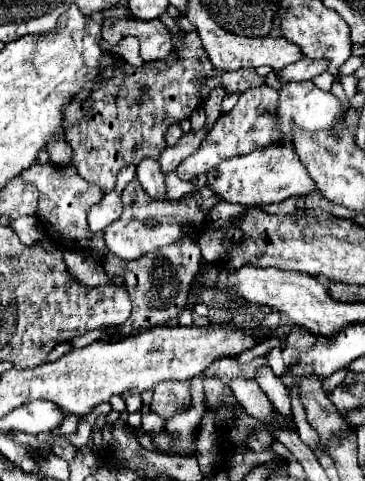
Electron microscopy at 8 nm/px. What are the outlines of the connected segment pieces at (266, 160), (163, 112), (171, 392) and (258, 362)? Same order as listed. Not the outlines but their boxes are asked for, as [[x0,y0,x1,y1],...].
[[206,146,316,206],[64,30,266,194],[150,382,190,420],[204,358,268,382]]

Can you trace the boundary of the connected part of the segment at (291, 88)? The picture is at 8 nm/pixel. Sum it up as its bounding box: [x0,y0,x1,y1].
[274,80,342,144]

